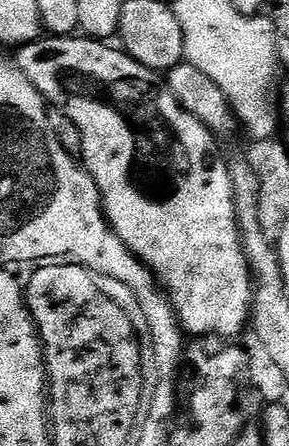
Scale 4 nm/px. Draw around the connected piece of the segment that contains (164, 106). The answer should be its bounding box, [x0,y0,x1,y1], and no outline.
[16,35,254,341]

